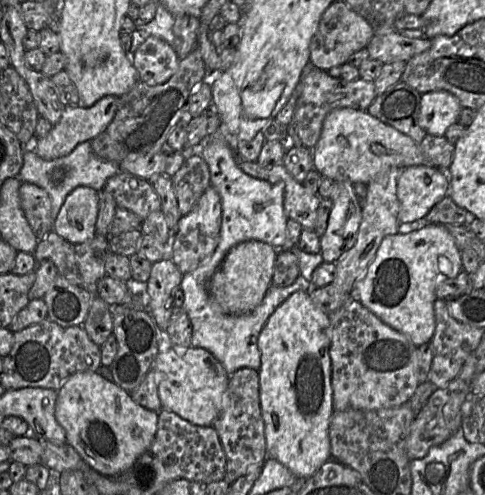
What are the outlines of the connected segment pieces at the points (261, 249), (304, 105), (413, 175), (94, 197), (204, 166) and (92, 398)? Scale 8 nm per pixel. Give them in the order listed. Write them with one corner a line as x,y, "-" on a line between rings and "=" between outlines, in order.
249,240
230,249
208,284
211,298
221,309
232,315
253,311
271,287
278,251
266,243
=
311,64
296,88
296,107
292,124
296,130
296,139
305,147
312,149
318,142
326,115
336,108
354,108
367,110
376,97
376,88
373,81
358,78
346,81
332,77
327,71
=
433,165
402,168
397,180
399,222
424,218
445,196
449,196
449,176
445,170
=
86,186
73,189
65,198
52,231
66,241
81,244
95,237
99,192
=
199,152
187,153
183,165
171,180
182,215
188,214
206,189
211,186
208,164
=
91,371
77,372
57,390
55,417
65,430
66,444
95,471
118,477
149,450
158,425
158,412
136,404
130,394
114,382

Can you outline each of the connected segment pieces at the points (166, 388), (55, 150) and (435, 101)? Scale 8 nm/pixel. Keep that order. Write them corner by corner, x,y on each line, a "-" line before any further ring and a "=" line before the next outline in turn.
171,345
161,349
151,369
157,373
162,409
196,426
208,427
214,424
222,411
229,375
212,353
198,347
=
107,95
91,107
66,106
59,122
50,132
37,138
32,145
33,151
44,160
60,158
71,153
80,143
91,141
102,133
113,120
119,105
119,96
=
446,90
422,94
419,124
429,135
444,136
448,127
458,121
462,106
458,98

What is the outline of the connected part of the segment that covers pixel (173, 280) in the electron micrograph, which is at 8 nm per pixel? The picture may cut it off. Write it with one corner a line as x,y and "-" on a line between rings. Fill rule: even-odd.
170,259
152,264
150,277
146,282
148,310
162,331
166,331
172,314
172,292
180,287
183,273

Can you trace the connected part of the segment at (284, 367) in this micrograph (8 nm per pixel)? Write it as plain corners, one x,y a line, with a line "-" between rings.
296,291
280,304
258,337
261,354
261,366
258,370
259,396
267,458
275,459
297,478
310,478
331,459
329,425
334,406
330,343
329,316
316,306
306,291

